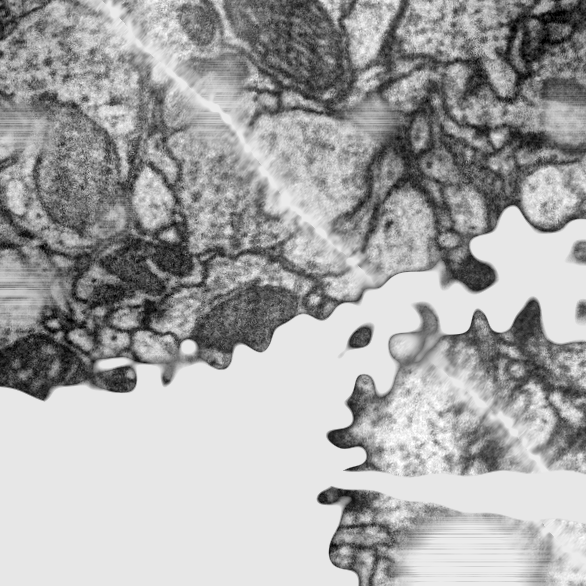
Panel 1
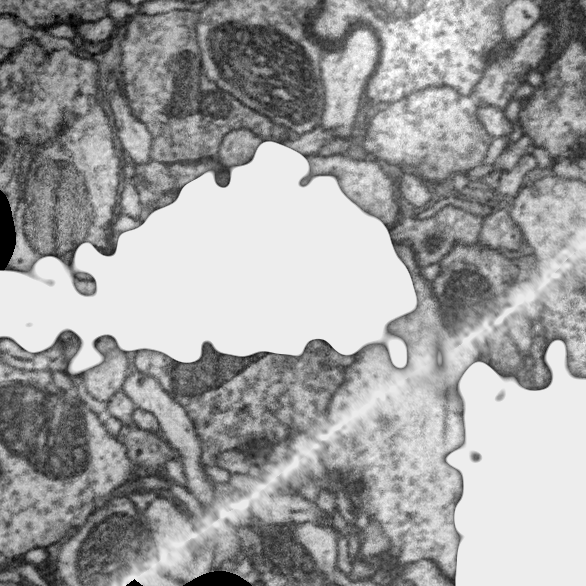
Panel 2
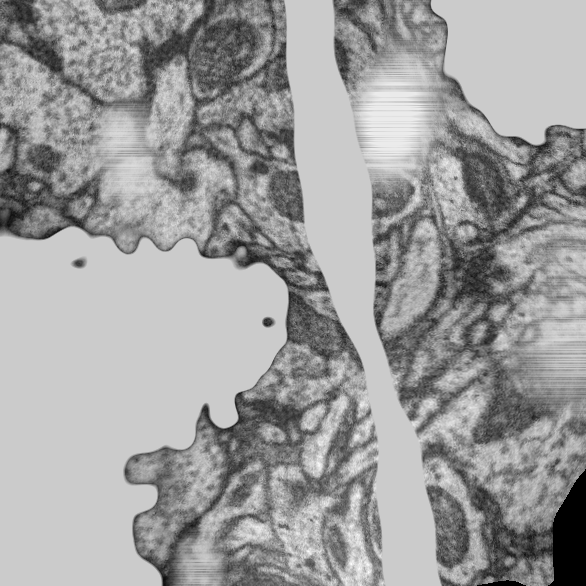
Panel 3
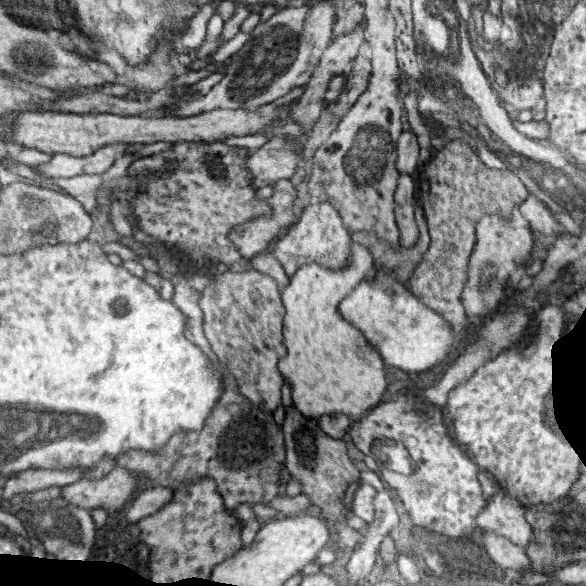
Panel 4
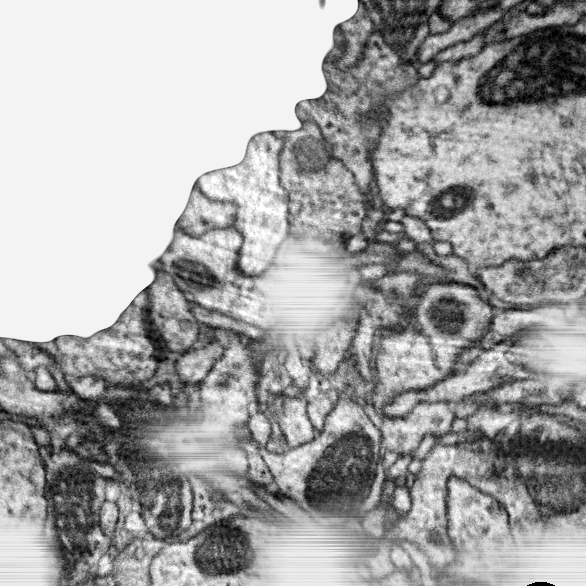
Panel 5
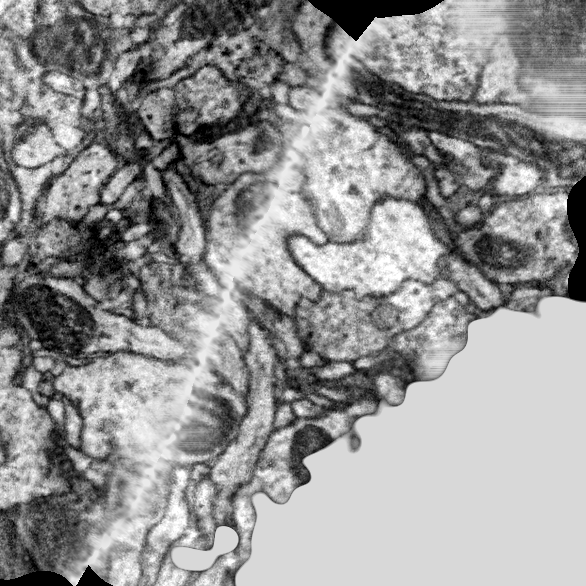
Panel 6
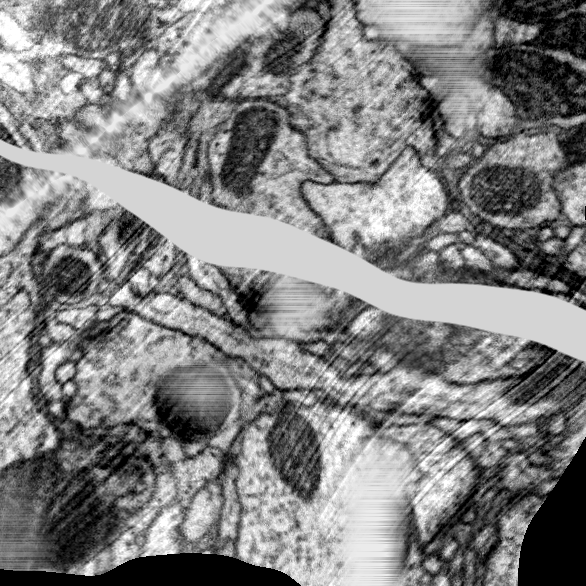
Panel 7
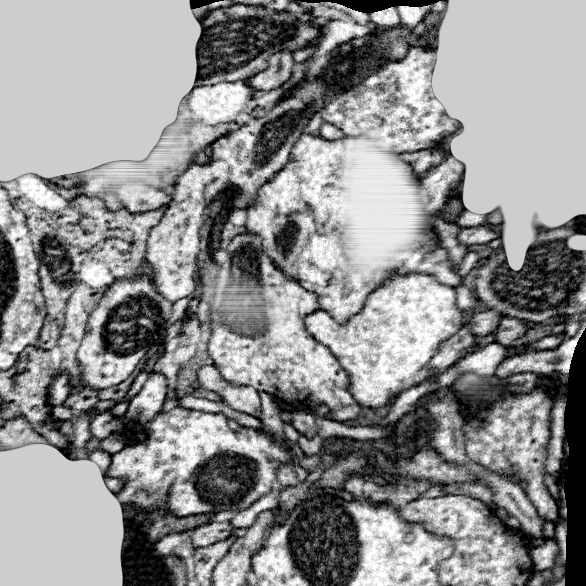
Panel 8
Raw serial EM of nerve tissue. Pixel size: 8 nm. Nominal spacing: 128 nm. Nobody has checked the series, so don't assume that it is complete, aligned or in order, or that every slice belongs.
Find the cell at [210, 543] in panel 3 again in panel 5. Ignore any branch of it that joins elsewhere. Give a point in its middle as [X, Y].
[566, 273]

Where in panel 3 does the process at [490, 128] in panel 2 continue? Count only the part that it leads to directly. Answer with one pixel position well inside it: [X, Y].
[0, 160]

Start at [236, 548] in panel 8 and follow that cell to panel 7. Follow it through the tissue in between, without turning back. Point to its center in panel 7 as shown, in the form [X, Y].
[206, 509]

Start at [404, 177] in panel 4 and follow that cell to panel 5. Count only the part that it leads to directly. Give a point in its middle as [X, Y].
[172, 313]

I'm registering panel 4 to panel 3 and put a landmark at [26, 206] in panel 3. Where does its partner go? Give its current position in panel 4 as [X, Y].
[349, 461]

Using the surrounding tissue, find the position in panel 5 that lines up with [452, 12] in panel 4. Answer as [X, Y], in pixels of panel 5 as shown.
[147, 533]

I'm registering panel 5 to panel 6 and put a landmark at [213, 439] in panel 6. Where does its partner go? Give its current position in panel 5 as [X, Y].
[464, 294]

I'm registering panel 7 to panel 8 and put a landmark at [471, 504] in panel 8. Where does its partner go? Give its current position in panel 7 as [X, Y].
[438, 432]

